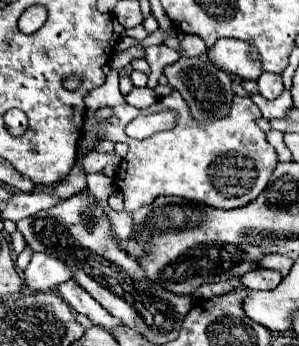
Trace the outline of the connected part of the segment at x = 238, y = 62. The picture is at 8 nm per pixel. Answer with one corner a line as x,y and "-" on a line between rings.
219,39
207,51
207,59
215,67
241,79
257,79
263,73
259,65
259,55
255,53
255,49
251,49
251,45
245,45
243,41

